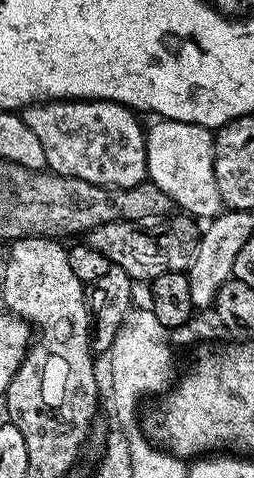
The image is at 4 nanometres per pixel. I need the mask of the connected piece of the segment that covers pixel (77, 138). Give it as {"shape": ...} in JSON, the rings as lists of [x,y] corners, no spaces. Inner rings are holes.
{"shape":[[[60,100],[57,102],[38,102],[36,106],[26,107],[22,111],[21,117],[25,124],[37,135],[37,140],[41,140],[41,148],[45,152],[47,161],[46,169],[52,174],[61,176],[73,176],[77,180],[89,180],[89,184],[98,186],[116,186],[117,188],[133,188],[137,184],[148,181],[147,177],[147,139],[145,137],[144,127],[139,127],[139,122],[134,113],[128,110],[126,106],[119,106],[116,102],[100,102],[98,100]]]}

